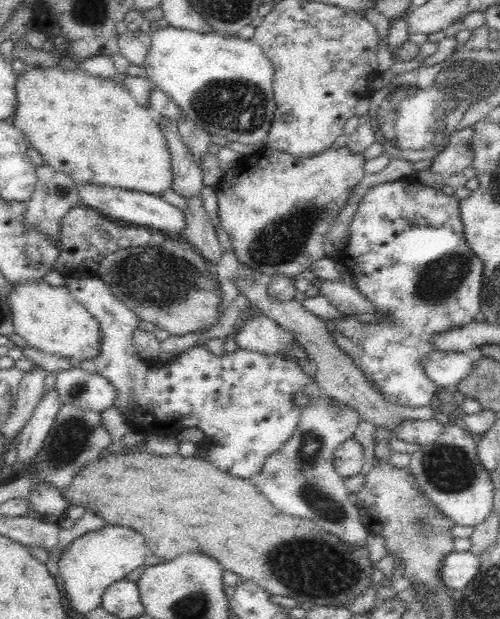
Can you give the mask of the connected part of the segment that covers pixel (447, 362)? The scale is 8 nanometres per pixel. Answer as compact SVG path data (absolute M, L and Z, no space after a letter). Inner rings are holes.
M431 350L420 363L425 375L439 389L446 385L457 385L466 378L475 361L465 353Z

